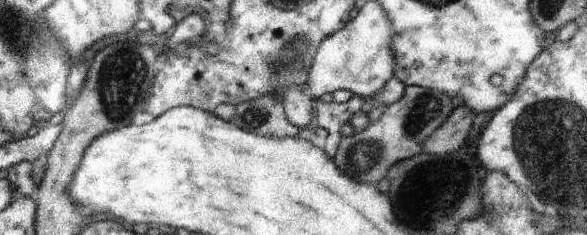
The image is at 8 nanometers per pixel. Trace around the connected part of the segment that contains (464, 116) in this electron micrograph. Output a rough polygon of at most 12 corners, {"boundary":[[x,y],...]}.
{"boundary":[[452,110],[426,140],[426,154],[452,154],[469,138],[475,116]]}

